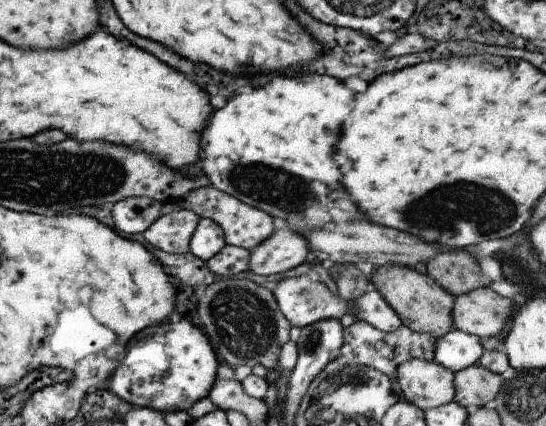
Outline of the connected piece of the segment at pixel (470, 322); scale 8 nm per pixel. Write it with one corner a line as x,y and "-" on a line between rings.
489,286
454,296
452,323
455,330
489,339
513,319
511,299
493,292

